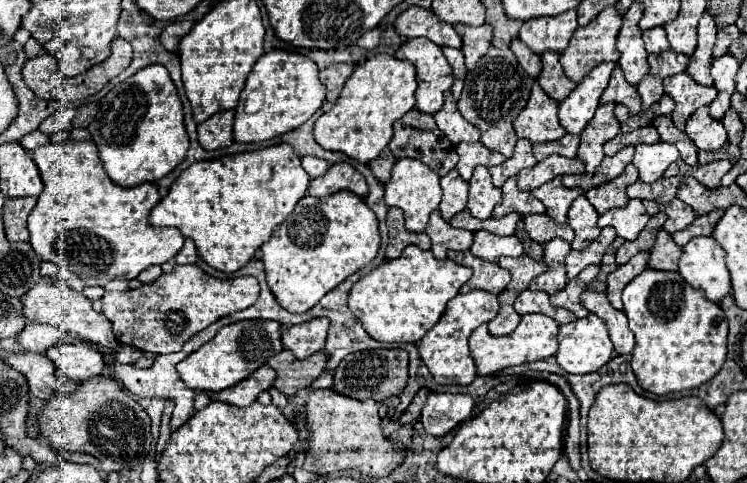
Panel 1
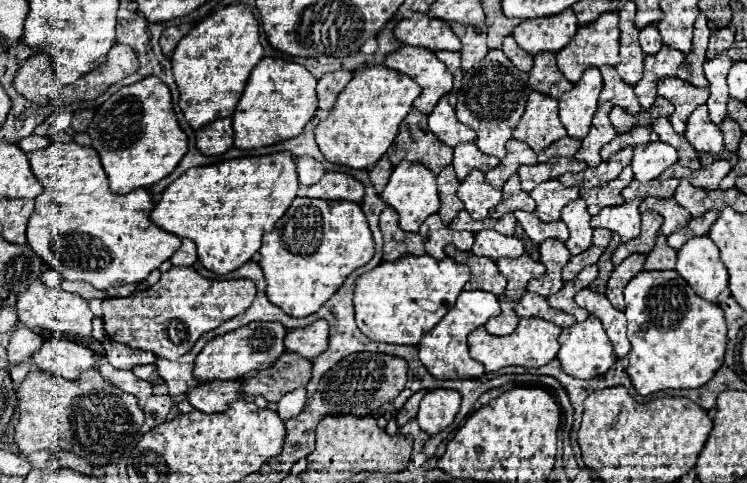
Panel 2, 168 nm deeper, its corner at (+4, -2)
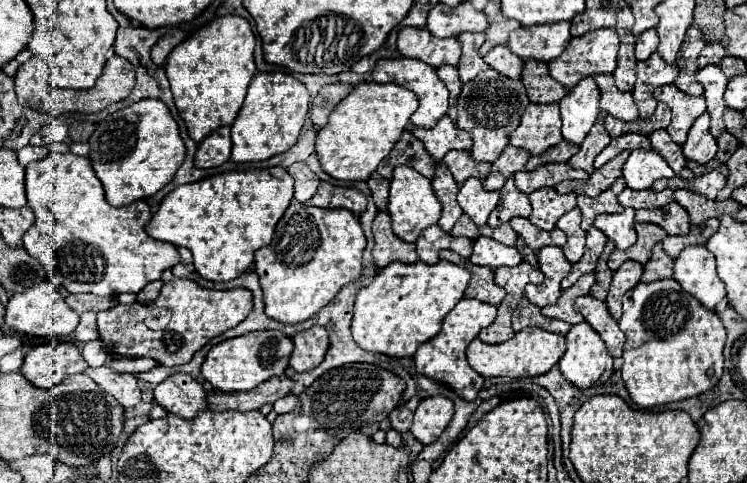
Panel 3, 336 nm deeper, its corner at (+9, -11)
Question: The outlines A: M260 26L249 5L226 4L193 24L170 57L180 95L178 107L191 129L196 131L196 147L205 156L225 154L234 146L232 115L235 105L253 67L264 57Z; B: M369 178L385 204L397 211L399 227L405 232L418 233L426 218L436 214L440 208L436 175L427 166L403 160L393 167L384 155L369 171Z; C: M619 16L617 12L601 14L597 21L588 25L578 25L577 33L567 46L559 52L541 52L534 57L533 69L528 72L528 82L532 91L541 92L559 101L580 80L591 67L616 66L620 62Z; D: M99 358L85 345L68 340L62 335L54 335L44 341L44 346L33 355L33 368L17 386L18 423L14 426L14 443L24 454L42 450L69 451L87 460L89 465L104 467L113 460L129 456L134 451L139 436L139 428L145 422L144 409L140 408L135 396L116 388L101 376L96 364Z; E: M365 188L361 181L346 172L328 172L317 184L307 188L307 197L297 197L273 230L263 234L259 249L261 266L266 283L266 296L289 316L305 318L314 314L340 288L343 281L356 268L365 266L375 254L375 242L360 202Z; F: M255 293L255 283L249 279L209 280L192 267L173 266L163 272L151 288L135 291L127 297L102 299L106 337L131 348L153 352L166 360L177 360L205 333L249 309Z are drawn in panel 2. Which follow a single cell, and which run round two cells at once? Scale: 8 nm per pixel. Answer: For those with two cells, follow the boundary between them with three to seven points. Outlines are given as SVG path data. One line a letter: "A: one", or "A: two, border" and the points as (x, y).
A: two, border (231, 117), (218, 117), (202, 125), (196, 131)
B: two, border (393, 167), (387, 183), (380, 191), (380, 195)
C: two, border (556, 53), (556, 66), (573, 83)
D: two, border (33, 368), (35, 367), (69, 380), (76, 379), (87, 369), (95, 369)
E: two, border (307, 197), (348, 199), (359, 203)
F: one

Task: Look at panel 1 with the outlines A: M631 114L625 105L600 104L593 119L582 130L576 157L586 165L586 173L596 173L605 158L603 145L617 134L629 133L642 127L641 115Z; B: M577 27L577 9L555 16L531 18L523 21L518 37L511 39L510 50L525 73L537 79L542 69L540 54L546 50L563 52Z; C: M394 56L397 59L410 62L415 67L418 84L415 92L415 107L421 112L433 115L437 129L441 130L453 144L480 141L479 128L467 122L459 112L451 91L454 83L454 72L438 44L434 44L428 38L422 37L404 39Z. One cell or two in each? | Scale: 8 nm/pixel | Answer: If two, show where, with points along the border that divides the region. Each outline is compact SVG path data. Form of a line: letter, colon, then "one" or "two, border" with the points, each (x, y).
A: two, border (614, 105), (613, 112), (620, 132)
B: two, border (518, 36), (529, 48), (539, 55)
C: two, border (450, 90), (443, 95), (442, 106), (434, 115)

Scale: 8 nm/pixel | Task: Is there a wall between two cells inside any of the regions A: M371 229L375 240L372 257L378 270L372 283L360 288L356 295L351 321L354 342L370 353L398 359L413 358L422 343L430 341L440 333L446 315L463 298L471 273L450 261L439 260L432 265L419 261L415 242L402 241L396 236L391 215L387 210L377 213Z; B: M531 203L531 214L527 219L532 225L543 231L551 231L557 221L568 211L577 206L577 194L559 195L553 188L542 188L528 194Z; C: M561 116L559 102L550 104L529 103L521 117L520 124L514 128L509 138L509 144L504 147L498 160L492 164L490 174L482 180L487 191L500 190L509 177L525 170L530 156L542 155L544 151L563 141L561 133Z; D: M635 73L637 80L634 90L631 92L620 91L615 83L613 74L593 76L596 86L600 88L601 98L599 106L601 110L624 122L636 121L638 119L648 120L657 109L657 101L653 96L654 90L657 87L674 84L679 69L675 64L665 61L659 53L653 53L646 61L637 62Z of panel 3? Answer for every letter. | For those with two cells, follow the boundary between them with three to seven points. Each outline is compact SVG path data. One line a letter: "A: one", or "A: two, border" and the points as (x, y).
A: two, border (418, 261), (406, 263), (395, 260), (378, 269)
B: one
C: two, border (508, 144), (524, 148), (531, 155)
D: two, border (631, 91), (635, 105), (639, 118)

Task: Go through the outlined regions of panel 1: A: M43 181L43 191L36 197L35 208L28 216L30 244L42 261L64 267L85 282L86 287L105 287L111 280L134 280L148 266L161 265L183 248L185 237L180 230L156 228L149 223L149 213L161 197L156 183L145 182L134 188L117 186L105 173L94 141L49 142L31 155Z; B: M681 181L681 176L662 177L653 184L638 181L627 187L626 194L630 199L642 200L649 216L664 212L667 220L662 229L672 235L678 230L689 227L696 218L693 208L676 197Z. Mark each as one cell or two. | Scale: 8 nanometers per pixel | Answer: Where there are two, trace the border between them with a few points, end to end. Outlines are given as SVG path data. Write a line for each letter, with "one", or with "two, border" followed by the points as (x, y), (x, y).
A: one
B: two, border (676, 197), (666, 203), (659, 203), (652, 199), (642, 200)

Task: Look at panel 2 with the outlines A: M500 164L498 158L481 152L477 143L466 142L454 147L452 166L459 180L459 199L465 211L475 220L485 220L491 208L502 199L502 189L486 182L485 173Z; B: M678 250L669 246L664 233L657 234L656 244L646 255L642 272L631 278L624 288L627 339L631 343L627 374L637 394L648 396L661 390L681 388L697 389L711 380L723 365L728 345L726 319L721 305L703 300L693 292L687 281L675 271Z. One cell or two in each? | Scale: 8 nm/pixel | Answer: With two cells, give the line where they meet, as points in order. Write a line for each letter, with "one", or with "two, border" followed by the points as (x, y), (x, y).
A: two, border (484, 173), (480, 169), (474, 168), (460, 183)
B: two, border (643, 269), (659, 270), (674, 270)

